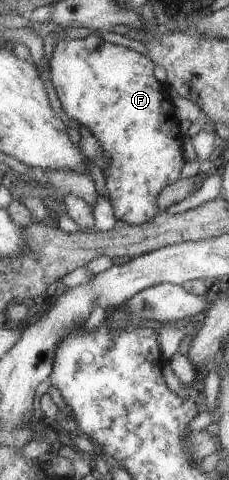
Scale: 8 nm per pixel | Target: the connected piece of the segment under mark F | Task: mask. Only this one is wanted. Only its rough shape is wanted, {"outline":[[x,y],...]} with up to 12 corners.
{"outline":[[94,35],[48,62],[106,153],[116,218],[144,226],[187,161],[147,55]]}

